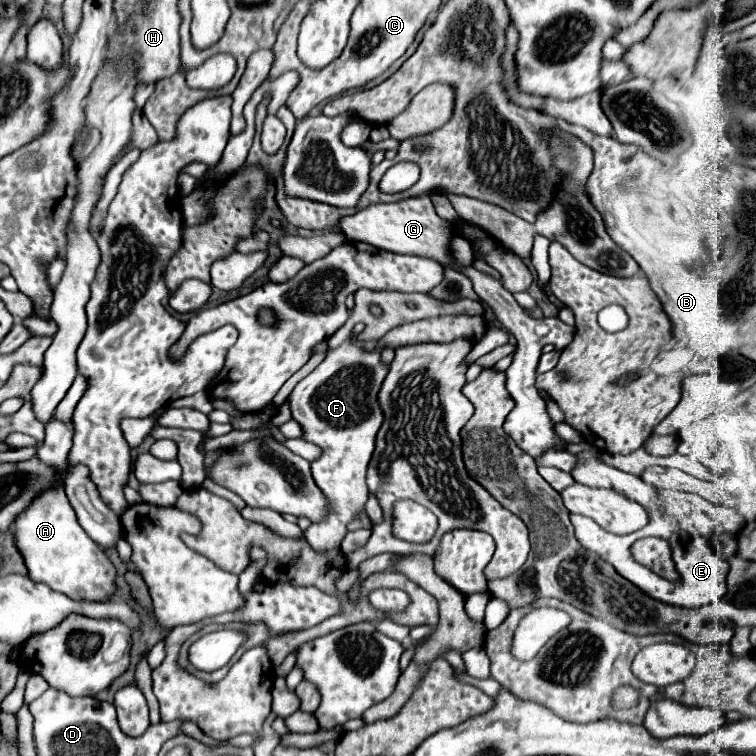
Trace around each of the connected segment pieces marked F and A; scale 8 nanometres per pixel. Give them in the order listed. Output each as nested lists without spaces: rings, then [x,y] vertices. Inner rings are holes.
[[[344,342],[340,348],[328,350],[322,364],[300,380],[290,394],[292,418],[300,422],[304,438],[322,448],[322,456],[312,462],[312,476],[328,500],[328,512],[304,532],[314,550],[338,548],[348,532],[346,524],[356,512],[364,510],[368,500],[366,466],[374,450],[376,430],[384,420],[376,402],[384,374],[388,374],[388,368],[380,362],[378,350],[366,352],[354,346],[354,342]]]
[[[62,484],[52,486],[52,490],[42,490],[30,506],[16,516],[12,528],[14,544],[34,582],[44,582],[52,590],[74,600],[108,600],[114,596],[116,568],[104,550],[100,550],[100,546],[96,546],[96,542],[92,542],[92,538],[80,528]]]

